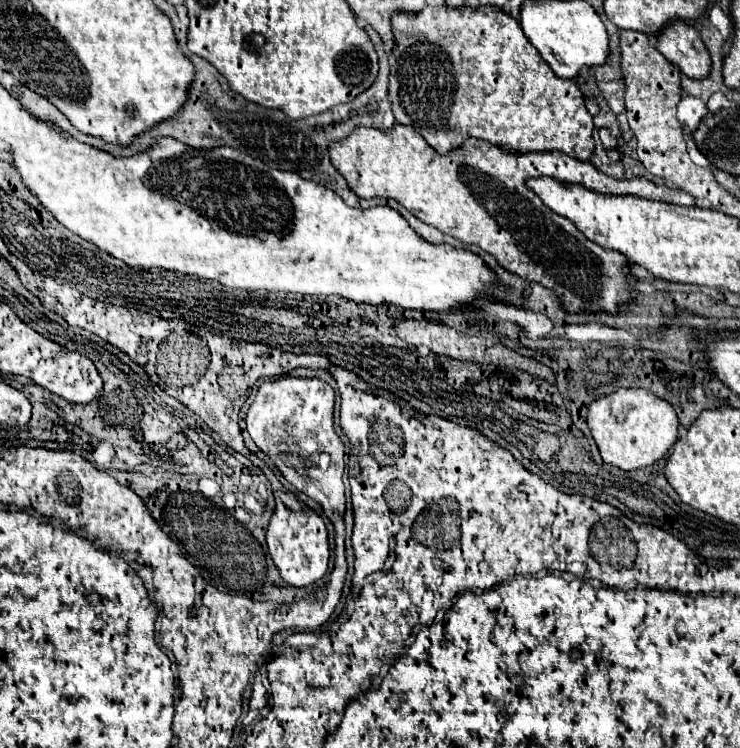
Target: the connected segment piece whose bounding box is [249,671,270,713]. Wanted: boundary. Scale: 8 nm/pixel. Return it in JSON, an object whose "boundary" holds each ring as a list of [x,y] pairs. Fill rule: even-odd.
{"boundary":[[[258,671],[251,686],[252,696],[249,701],[249,707],[259,713],[267,707],[270,696],[262,684],[261,675]]]}

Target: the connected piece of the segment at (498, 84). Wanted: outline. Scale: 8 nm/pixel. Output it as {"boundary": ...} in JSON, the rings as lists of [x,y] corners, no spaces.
{"boundary":[[[428,6],[424,8],[424,12],[420,12],[420,16],[412,16],[412,20],[408,20],[408,16],[400,16],[400,20],[396,20],[396,48],[392,52],[390,58],[390,104],[394,110],[394,116],[400,124],[408,124],[414,126],[416,132],[420,132],[424,136],[424,140],[440,154],[446,154],[454,148],[458,148],[466,138],[478,138],[478,140],[486,140],[490,144],[514,150],[514,152],[564,152],[570,158],[576,160],[588,160],[592,150],[594,150],[594,140],[592,140],[592,130],[594,130],[594,122],[590,112],[584,106],[584,98],[582,92],[578,88],[578,84],[574,80],[566,80],[560,78],[552,72],[552,68],[548,66],[548,62],[536,52],[536,48],[532,48],[532,44],[528,42],[528,38],[524,36],[520,24],[506,16],[500,8],[496,6],[476,6],[476,8],[448,8],[448,6]]]}

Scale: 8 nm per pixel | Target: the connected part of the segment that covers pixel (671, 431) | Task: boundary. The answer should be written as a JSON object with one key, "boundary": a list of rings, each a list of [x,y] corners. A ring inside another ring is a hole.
{"boundary":[[[620,388],[588,406],[588,428],[606,464],[622,470],[646,468],[668,456],[678,438],[678,416],[666,400],[644,390]]]}

